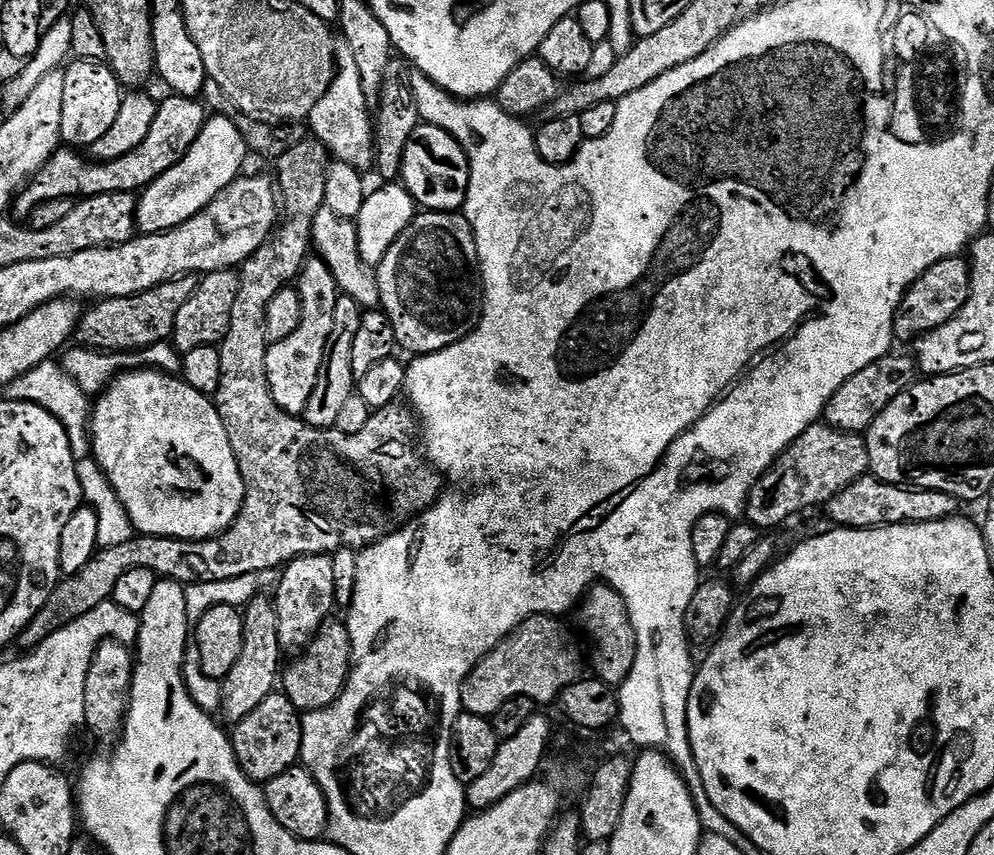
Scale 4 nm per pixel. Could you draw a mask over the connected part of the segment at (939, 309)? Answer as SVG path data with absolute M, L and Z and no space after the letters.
M951 256L949 260L930 266L930 270L923 272L902 298L894 314L893 337L897 341L915 342L938 326L950 322L962 310L962 306L966 306L971 285L972 270L967 259Z

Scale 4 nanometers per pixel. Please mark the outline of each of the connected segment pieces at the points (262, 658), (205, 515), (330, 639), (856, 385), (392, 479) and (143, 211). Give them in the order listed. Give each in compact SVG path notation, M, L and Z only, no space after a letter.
M256 596L249 608L243 609L244 614L244 645L242 654L238 654L238 662L221 681L221 702L219 715L234 726L246 715L250 714L260 702L264 701L272 691L275 691L280 676L280 633L278 618L271 599Z
M125 370L121 371L100 392L90 419L90 452L100 468L108 477L109 486L116 491L121 506L124 507L137 533L145 536L173 536L179 540L211 540L214 536L228 531L228 527L236 521L240 508L244 505L244 479L238 470L238 462L234 458L234 450L230 446L230 438L226 438L226 426L222 426L222 418L218 414L215 403L203 396L194 386L190 386L182 378L176 380L172 376L159 376L159 371Z
M329 618L314 633L308 647L303 649L301 660L296 660L282 672L282 691L290 698L296 711L317 712L328 708L344 693L348 674L352 671L352 636L343 619Z
M889 354L878 362L870 362L866 370L858 370L854 378L842 382L834 398L830 398L830 402L824 407L823 423L837 428L839 432L867 433L874 418L878 418L878 414L882 414L882 410L886 410L886 406L890 406L890 402L898 398L898 394L905 392L911 384L917 383L918 369L915 359L911 355L896 355Z
M398 402L375 409L356 434L315 428L301 418L300 460L296 462L296 475L297 480L272 476L272 488L260 488L260 504L272 504L272 544L268 544L268 536L260 536L260 552L272 548L276 570L283 569L288 561L300 556L333 554L340 548L363 550L404 527L411 517L425 512L442 495L442 478L418 447L415 413Z
M209 115L188 153L170 170L159 173L156 180L139 193L135 212L137 229L144 234L168 232L194 218L194 214L202 211L245 171L244 159L249 156L239 123L228 116Z

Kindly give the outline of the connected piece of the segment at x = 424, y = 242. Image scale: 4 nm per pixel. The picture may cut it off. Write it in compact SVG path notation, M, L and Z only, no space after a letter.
M459 211L416 214L405 232L394 242L374 268L376 285L380 291L380 308L396 335L396 343L416 356L428 356L442 350L476 329L484 303L482 277L478 271L480 259L476 253L476 239L470 222Z

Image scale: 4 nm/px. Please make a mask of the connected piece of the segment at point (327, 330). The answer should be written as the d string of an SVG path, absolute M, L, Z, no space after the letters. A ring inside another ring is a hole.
M309 258L304 262L304 272L298 280L298 291L302 302L302 322L290 338L277 344L268 344L266 354L266 374L268 389L278 402L278 406L286 414L303 417L306 402L310 402L310 394L314 394L314 386L318 382L318 370L322 370L324 349L328 347L328 339L334 326L336 304L340 301L341 291L336 287L334 274L330 274L326 262L319 258ZM310 272L321 272L321 276L308 276Z

